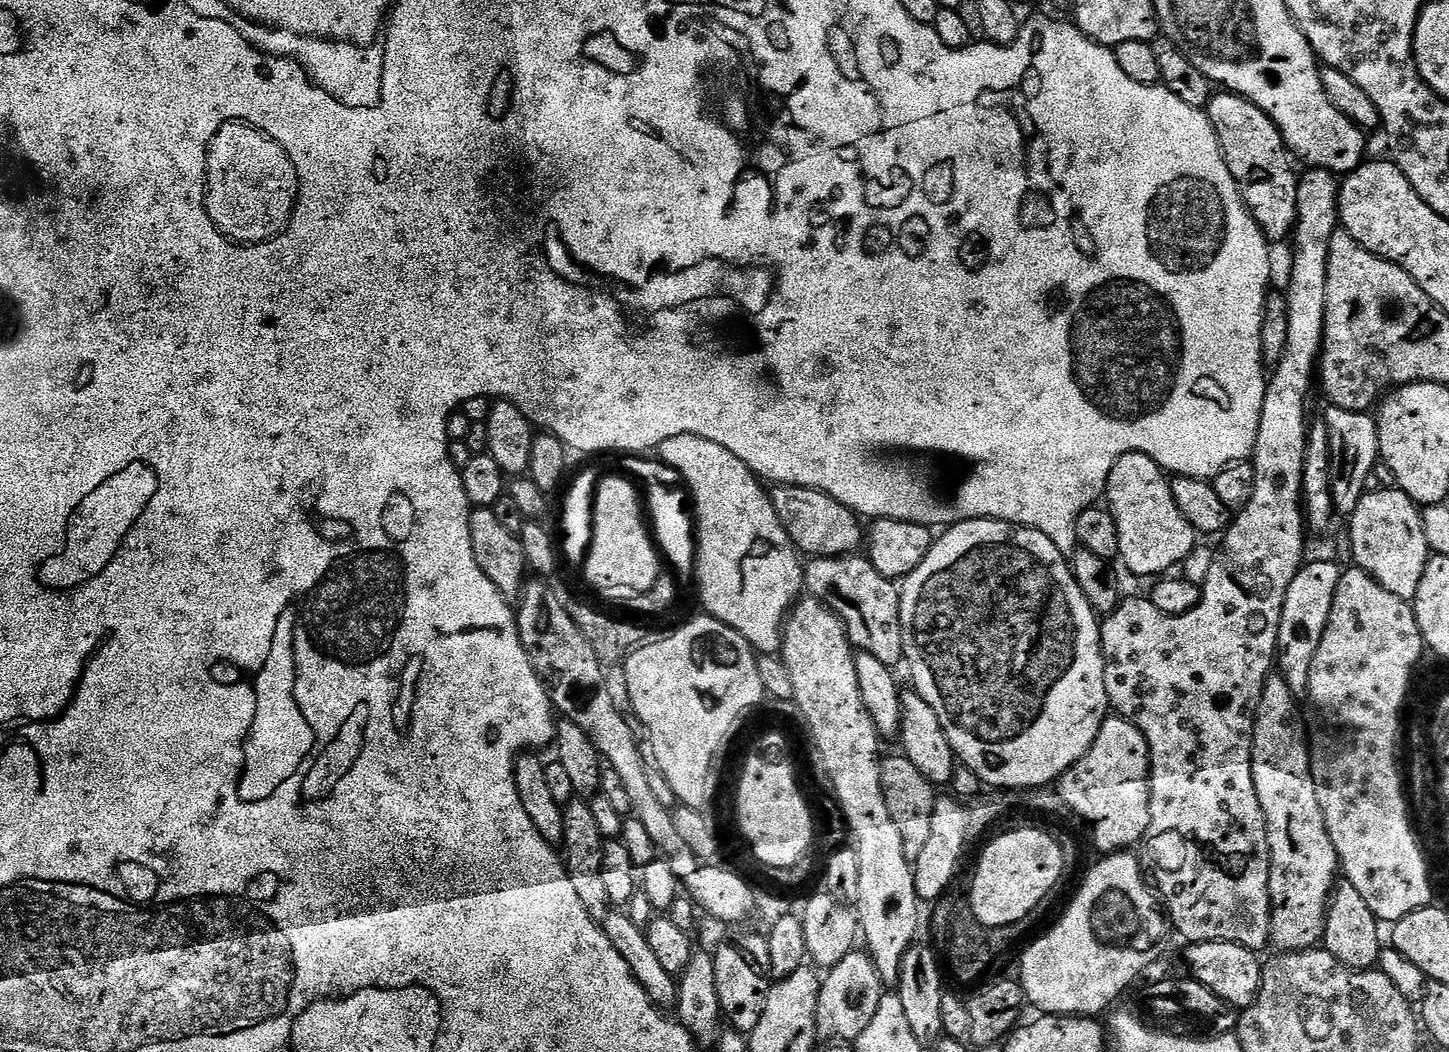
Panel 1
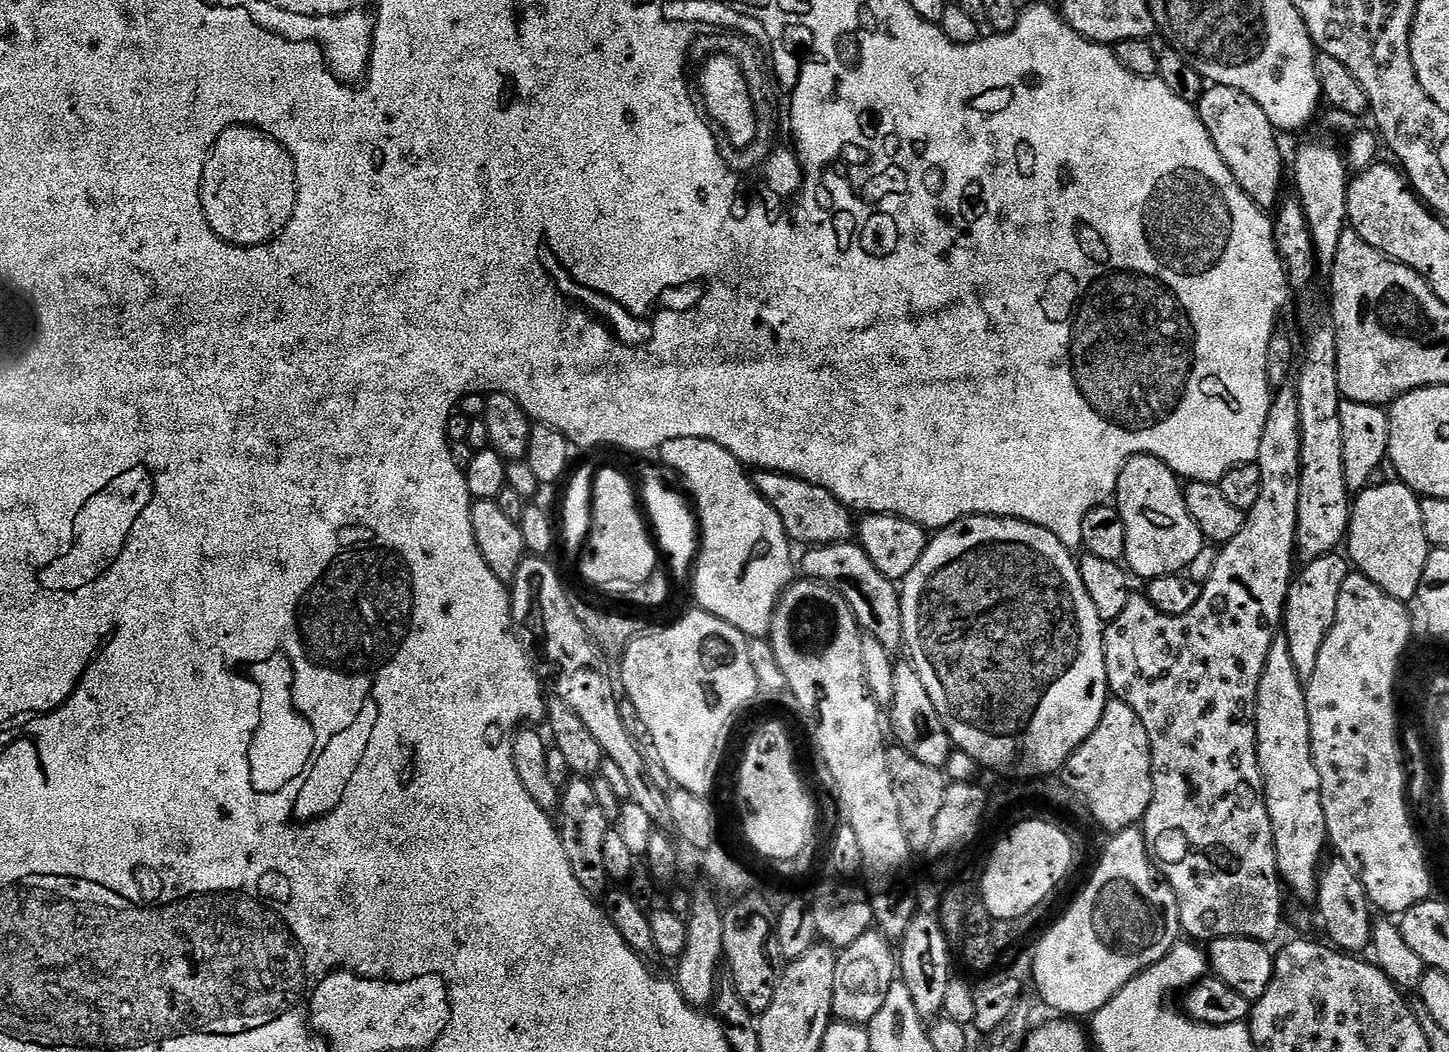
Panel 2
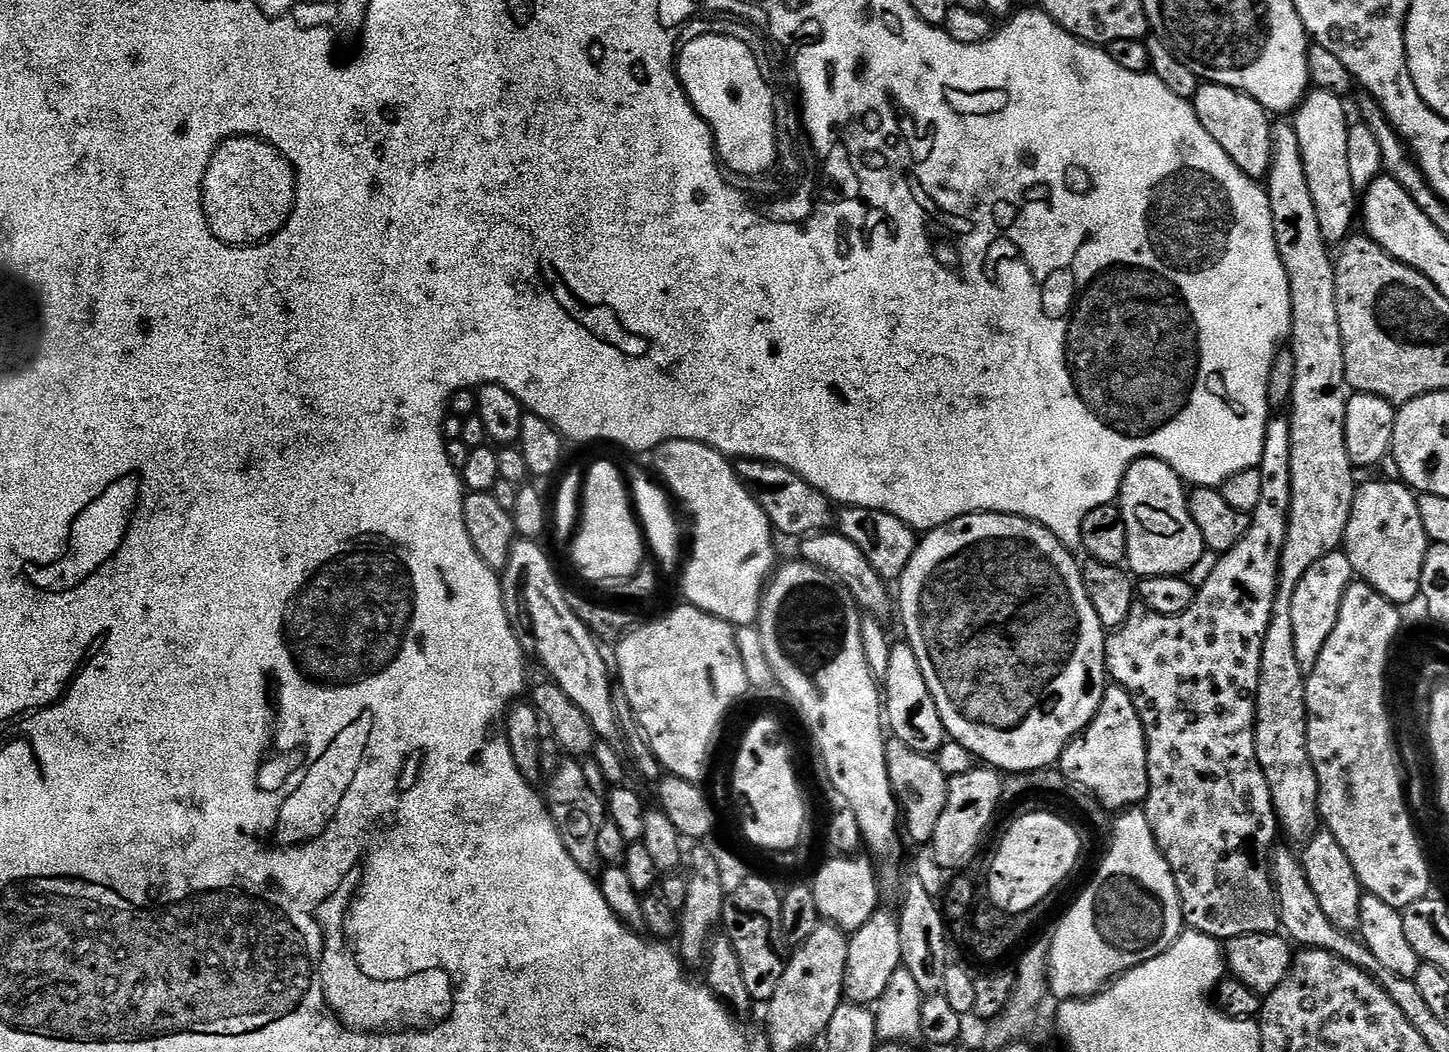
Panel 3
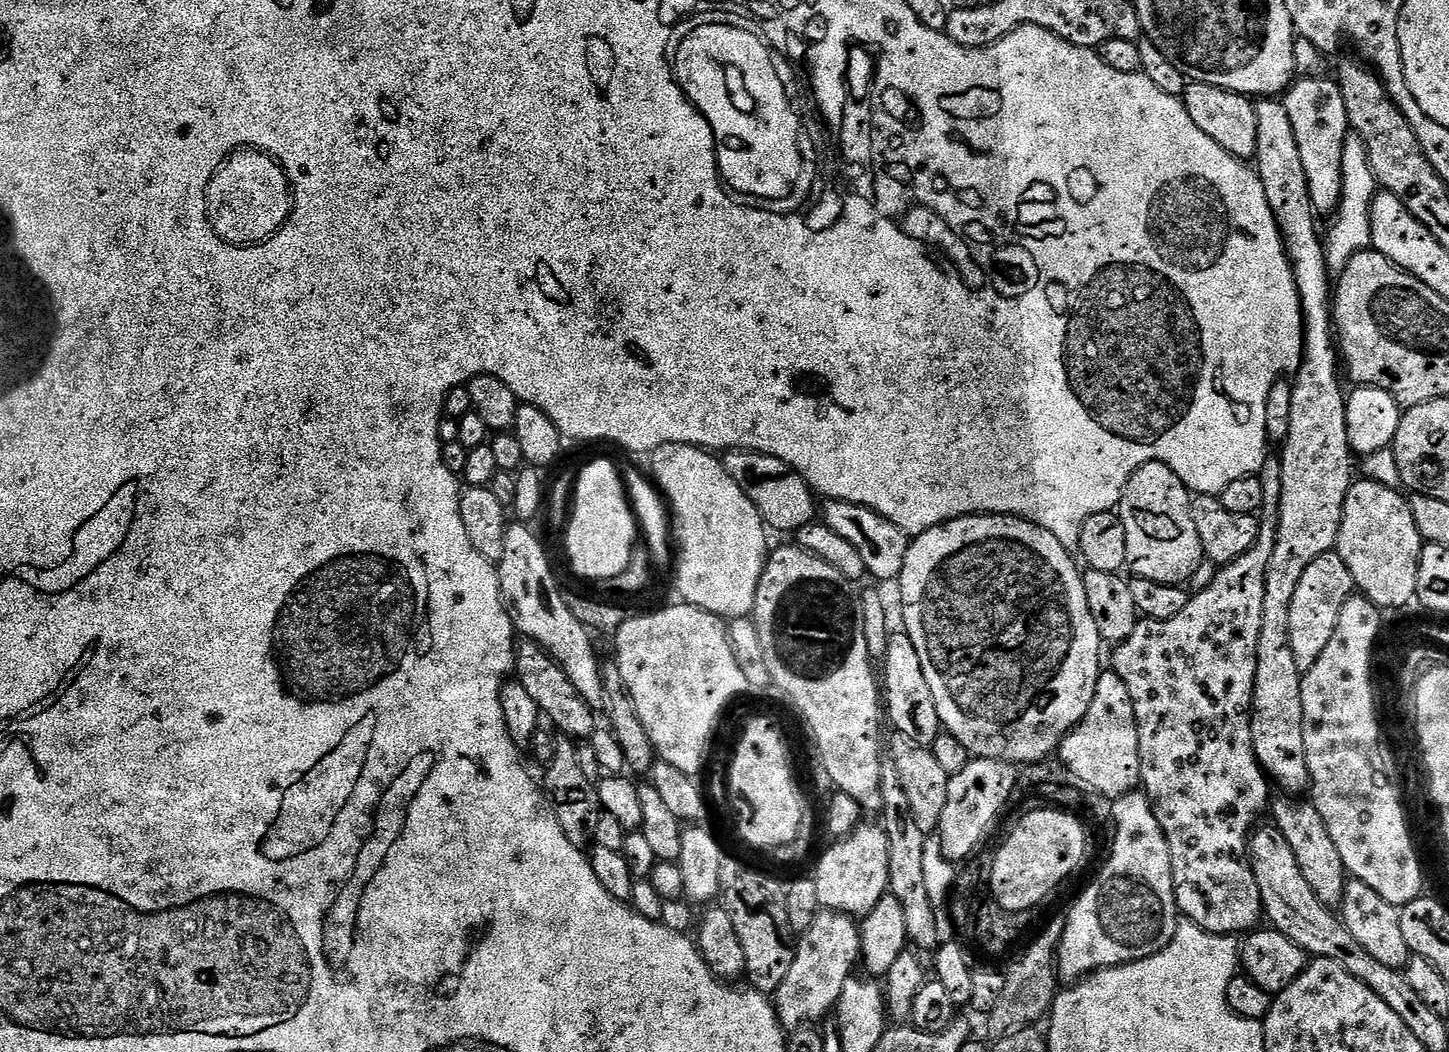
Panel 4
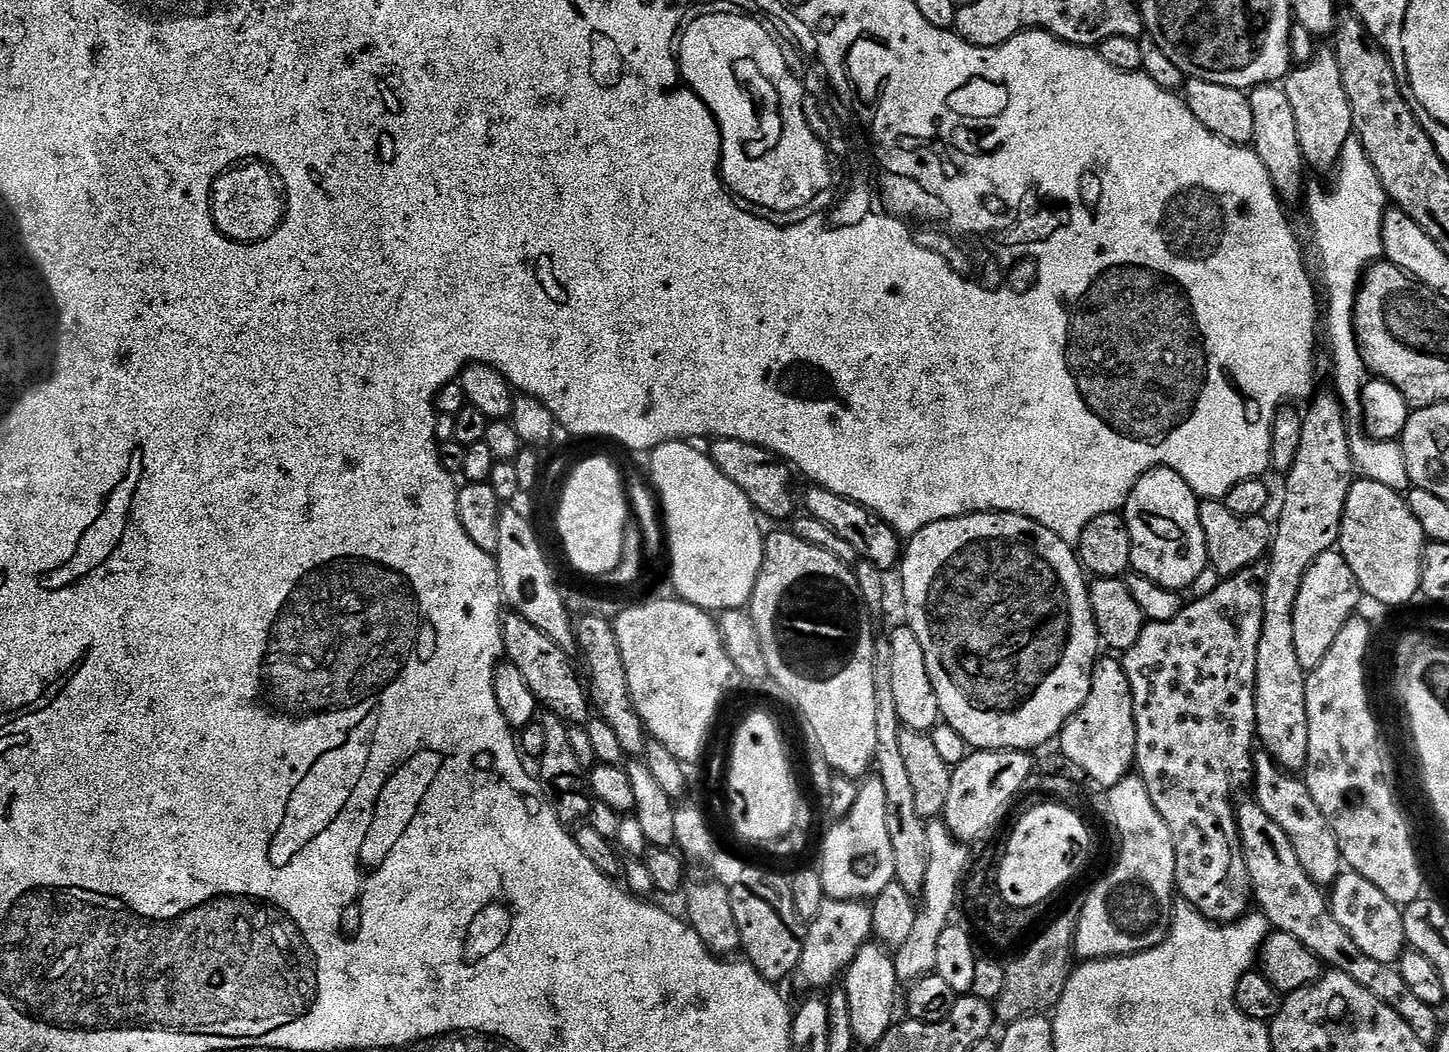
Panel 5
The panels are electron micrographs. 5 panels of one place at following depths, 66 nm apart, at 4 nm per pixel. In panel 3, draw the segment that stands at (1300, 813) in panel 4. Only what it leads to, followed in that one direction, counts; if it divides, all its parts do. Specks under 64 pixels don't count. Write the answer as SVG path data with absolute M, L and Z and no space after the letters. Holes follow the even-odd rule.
M1326 830L1317 831L1303 848L1304 853L1300 852L1298 859L1304 867L1314 898L1318 898L1318 906L1322 906L1328 921L1338 930L1355 933L1360 927L1362 889L1358 874L1354 874L1354 866L1350 866L1350 858L1346 858L1346 850L1342 850L1342 846L1338 846L1338 838Z

